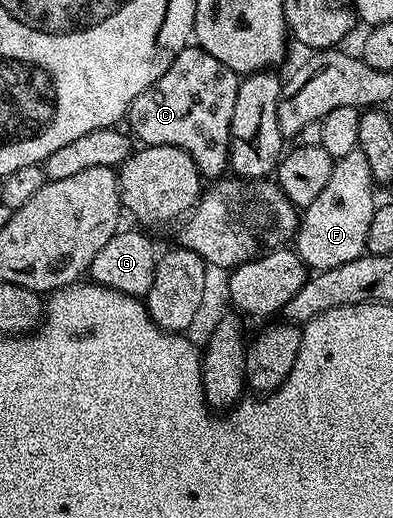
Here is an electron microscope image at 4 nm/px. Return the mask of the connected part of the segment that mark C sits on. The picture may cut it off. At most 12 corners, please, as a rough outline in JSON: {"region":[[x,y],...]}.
{"region":[[200,47],[133,100],[142,146],[229,169],[238,73]]}

